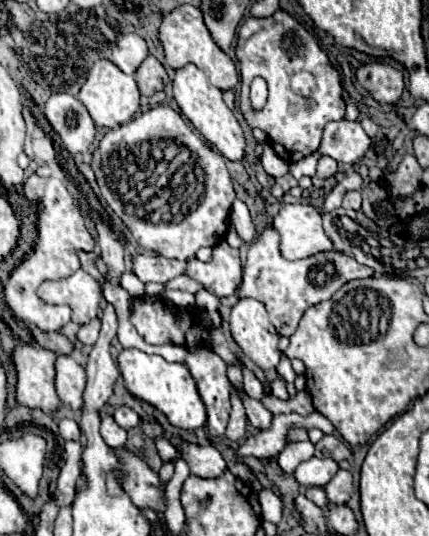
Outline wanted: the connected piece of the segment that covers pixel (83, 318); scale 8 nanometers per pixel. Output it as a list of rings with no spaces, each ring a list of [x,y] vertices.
[[[77,271],[69,279],[43,283],[43,287],[39,287],[39,297],[45,303],[67,303],[73,309],[73,323],[87,325],[97,317],[101,289],[93,277],[85,271]]]

